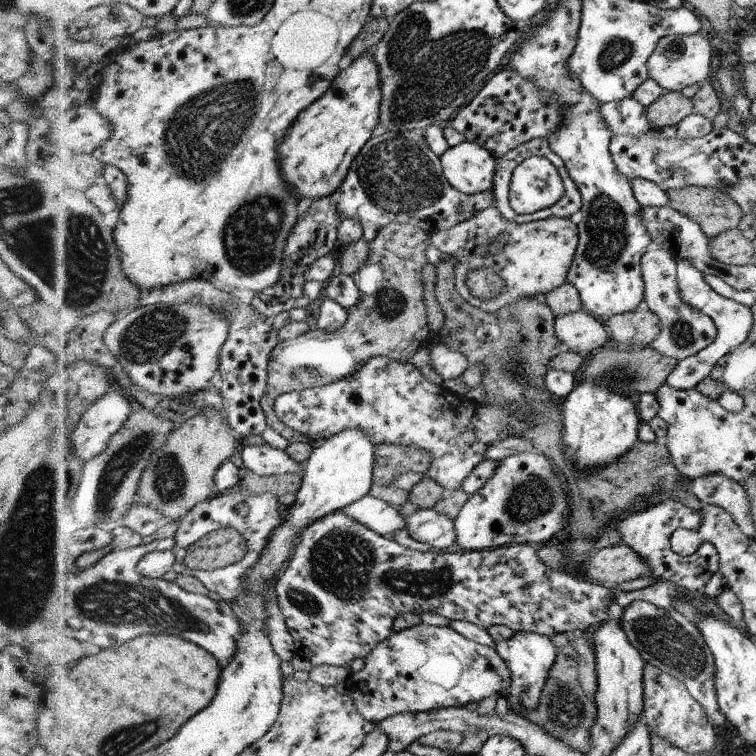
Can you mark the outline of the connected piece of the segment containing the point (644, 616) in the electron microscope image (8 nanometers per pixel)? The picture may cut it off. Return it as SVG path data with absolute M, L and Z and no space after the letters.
M642 600L633 601L624 610L620 622L627 638L639 652L645 664L656 666L665 674L680 680L690 694L704 706L712 725L716 727L726 725L725 717L719 710L715 690L714 656L703 640L703 636L695 628L695 624L686 620L680 612Z

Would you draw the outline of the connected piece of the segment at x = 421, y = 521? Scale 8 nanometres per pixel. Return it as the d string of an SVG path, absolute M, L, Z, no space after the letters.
M420 509L405 520L413 540L428 543L434 550L457 549L455 522L448 515L433 509Z

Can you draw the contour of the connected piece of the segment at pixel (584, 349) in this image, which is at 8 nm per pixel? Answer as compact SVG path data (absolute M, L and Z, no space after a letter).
M584 309L555 318L555 334L573 352L589 355L604 348L609 332Z

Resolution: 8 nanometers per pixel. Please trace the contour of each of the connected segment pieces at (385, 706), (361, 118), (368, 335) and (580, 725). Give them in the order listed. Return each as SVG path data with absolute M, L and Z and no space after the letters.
M418 624L410 629L398 631L368 654L365 666L359 672L351 672L345 681L347 695L354 700L359 714L364 719L380 723L384 719L401 713L424 713L447 707L462 707L469 702L479 702L500 690L511 686L511 672L507 663L494 647L483 646L460 635L450 626L438 627Z
M372 52L354 59L352 64L332 82L328 94L323 96L324 98L316 101L316 106L312 106L312 110L308 110L308 114L300 116L279 151L285 177L295 188L300 200L305 196L314 200L333 194L346 180L351 166L363 151L363 147L371 141L372 133L380 122L383 98L380 66Z
M392 222L380 230L380 234L369 244L369 260L353 275L356 287L359 289L360 299L355 306L346 309L347 320L336 332L324 332L312 326L308 332L299 338L282 341L274 350L269 365L269 386L262 400L267 415L269 427L278 430L292 443L312 443L313 438L302 432L286 426L277 416L275 407L284 394L304 391L320 386L332 385L346 378L352 377L358 368L370 361L372 357L385 357L392 361L408 363L416 351L422 349L431 340L432 331L427 318L426 304L423 302L423 267L428 264L425 250L430 245L429 232L417 227Z
M570 643L557 647L557 657L548 672L537 709L524 711L523 718L540 726L548 735L565 743L579 754L587 755L591 750L592 726L598 718L598 708L594 701L587 698L583 692L583 684L579 682L579 658L580 655Z

